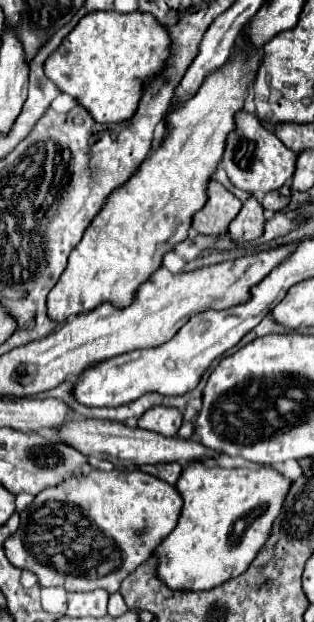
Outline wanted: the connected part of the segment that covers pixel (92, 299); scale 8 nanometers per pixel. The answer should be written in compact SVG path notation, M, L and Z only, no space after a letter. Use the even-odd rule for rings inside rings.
M239 47L223 69L211 73L211 77L205 79L203 87L197 91L195 97L191 97L187 103L183 103L183 107L179 107L167 117L169 129L155 155L143 165L139 165L139 173L135 173L123 189L107 197L103 211L93 219L79 245L71 251L67 269L47 297L47 315L51 317L51 321L63 325L69 317L79 315L83 311L91 311L103 303L111 303L119 309L131 305L131 301L135 301L139 285L143 285L143 281L147 281L161 267L163 255L187 237L191 217L207 201L205 183L211 179L223 157L227 133L235 129L233 115L243 109L247 85L255 77L259 63L261 51L257 53L255 49Z

